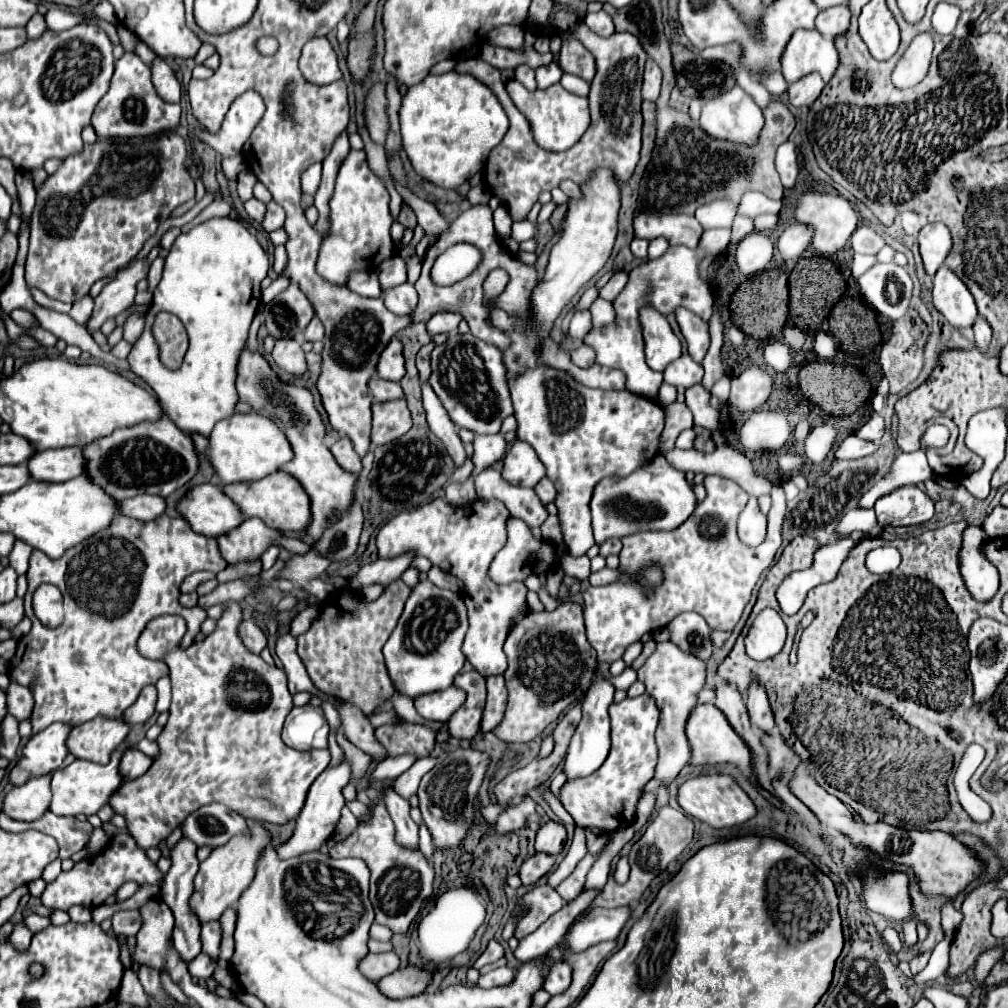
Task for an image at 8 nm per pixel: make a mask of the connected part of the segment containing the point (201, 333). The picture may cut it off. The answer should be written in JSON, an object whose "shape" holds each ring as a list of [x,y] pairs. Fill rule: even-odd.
{"shape":[[[214,217],[206,223],[196,225],[192,231],[182,233],[174,241],[174,245],[166,257],[162,279],[160,279],[158,287],[154,289],[152,309],[146,315],[146,329],[144,329],[142,337],[134,343],[134,347],[128,355],[128,363],[132,365],[132,371],[152,387],[152,391],[156,393],[156,397],[162,405],[162,411],[182,431],[186,431],[186,433],[196,431],[202,435],[210,435],[216,421],[230,417],[234,413],[234,405],[238,403],[236,363],[238,363],[242,349],[246,347],[248,329],[250,329],[254,313],[260,305],[260,281],[268,275],[268,267],[270,267],[268,255],[264,253],[258,239],[242,223],[238,223],[236,219],[230,219],[230,217]],[[160,311],[174,313],[186,325],[186,331],[190,337],[190,349],[184,357],[182,367],[176,371],[168,369],[160,361],[160,349],[152,335],[154,317]]]}

